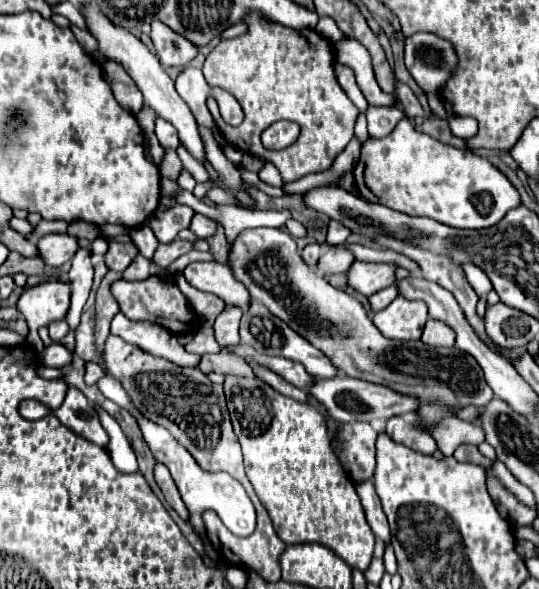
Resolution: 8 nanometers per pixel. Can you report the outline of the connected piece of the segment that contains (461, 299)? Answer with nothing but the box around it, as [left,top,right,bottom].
[378,237,502,355]

